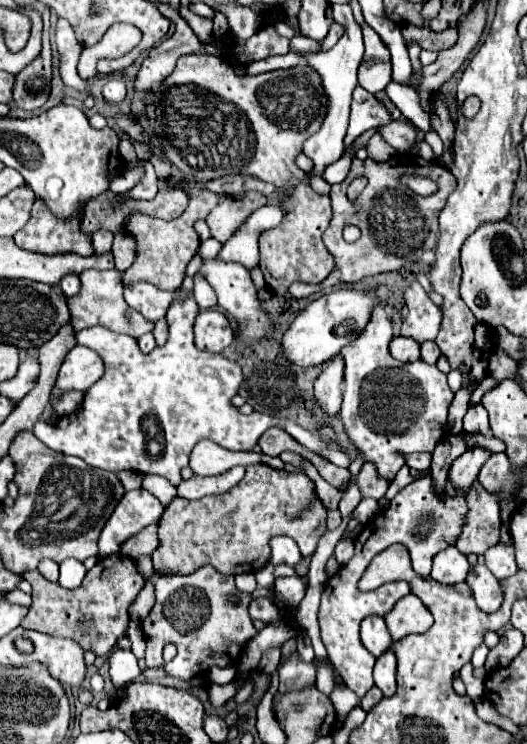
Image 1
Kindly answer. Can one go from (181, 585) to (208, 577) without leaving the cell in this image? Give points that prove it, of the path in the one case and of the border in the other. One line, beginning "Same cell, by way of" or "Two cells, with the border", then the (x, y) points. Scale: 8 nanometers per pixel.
Same cell, by way of (193, 581)

